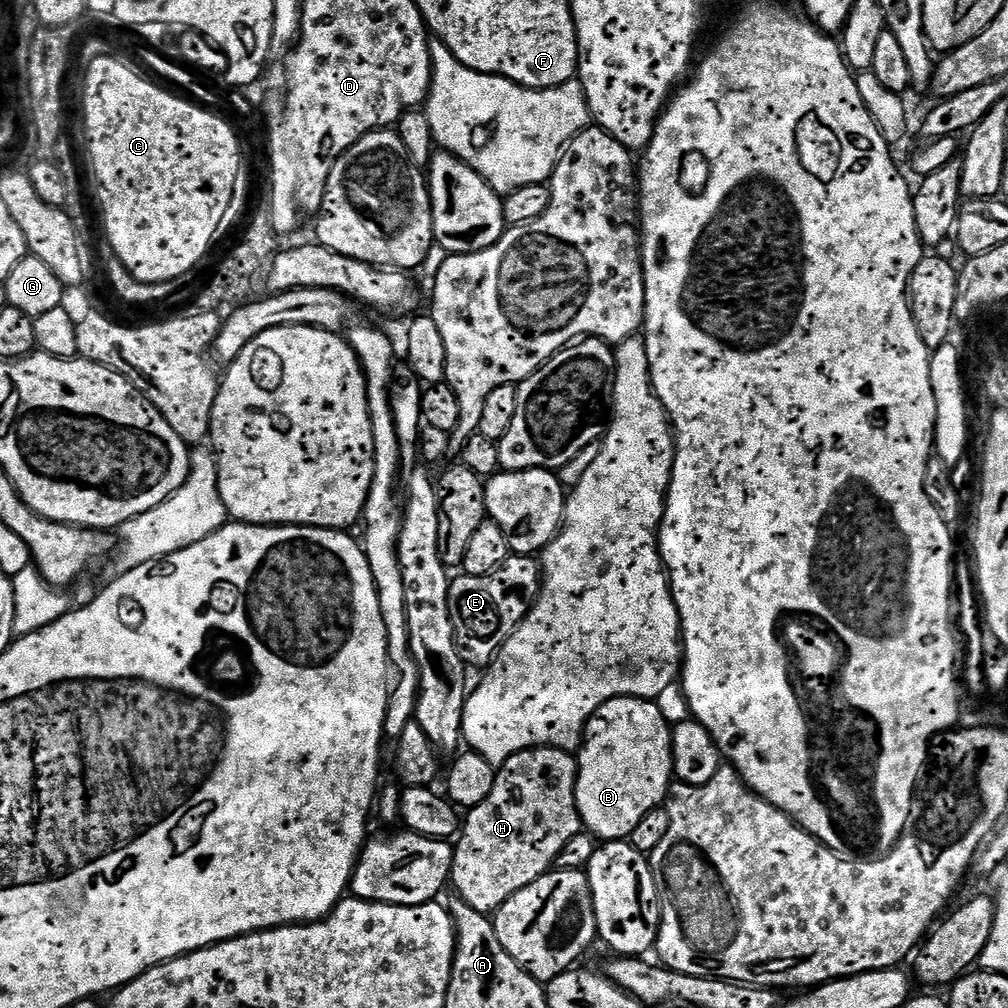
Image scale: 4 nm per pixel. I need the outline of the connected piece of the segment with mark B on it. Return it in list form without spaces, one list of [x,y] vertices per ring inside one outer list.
[[[616,696],[590,717],[576,761],[576,814],[579,823],[597,841],[627,841],[638,822],[665,803],[673,783],[672,728],[662,718],[662,710],[658,710],[655,700]]]

